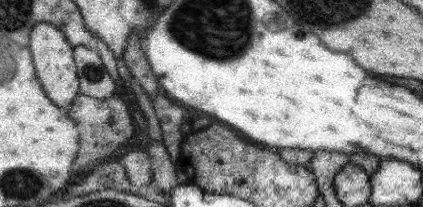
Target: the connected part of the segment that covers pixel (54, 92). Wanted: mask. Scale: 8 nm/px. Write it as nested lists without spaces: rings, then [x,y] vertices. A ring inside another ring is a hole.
[[[50,23],[36,24],[31,32],[31,43],[28,47],[35,61],[36,73],[39,75],[40,85],[44,87],[44,94],[56,101],[56,106],[67,109],[78,95],[79,69],[72,59],[72,45],[68,43],[60,28]]]

